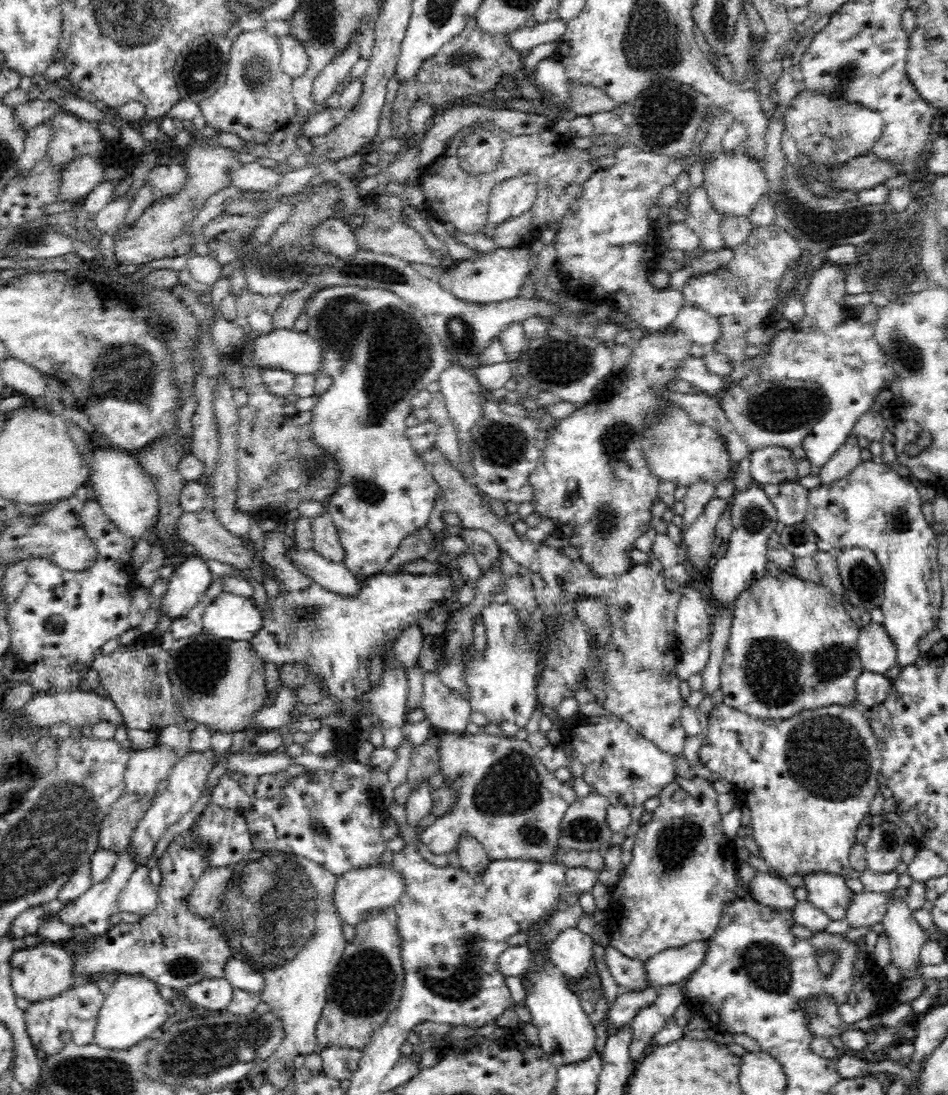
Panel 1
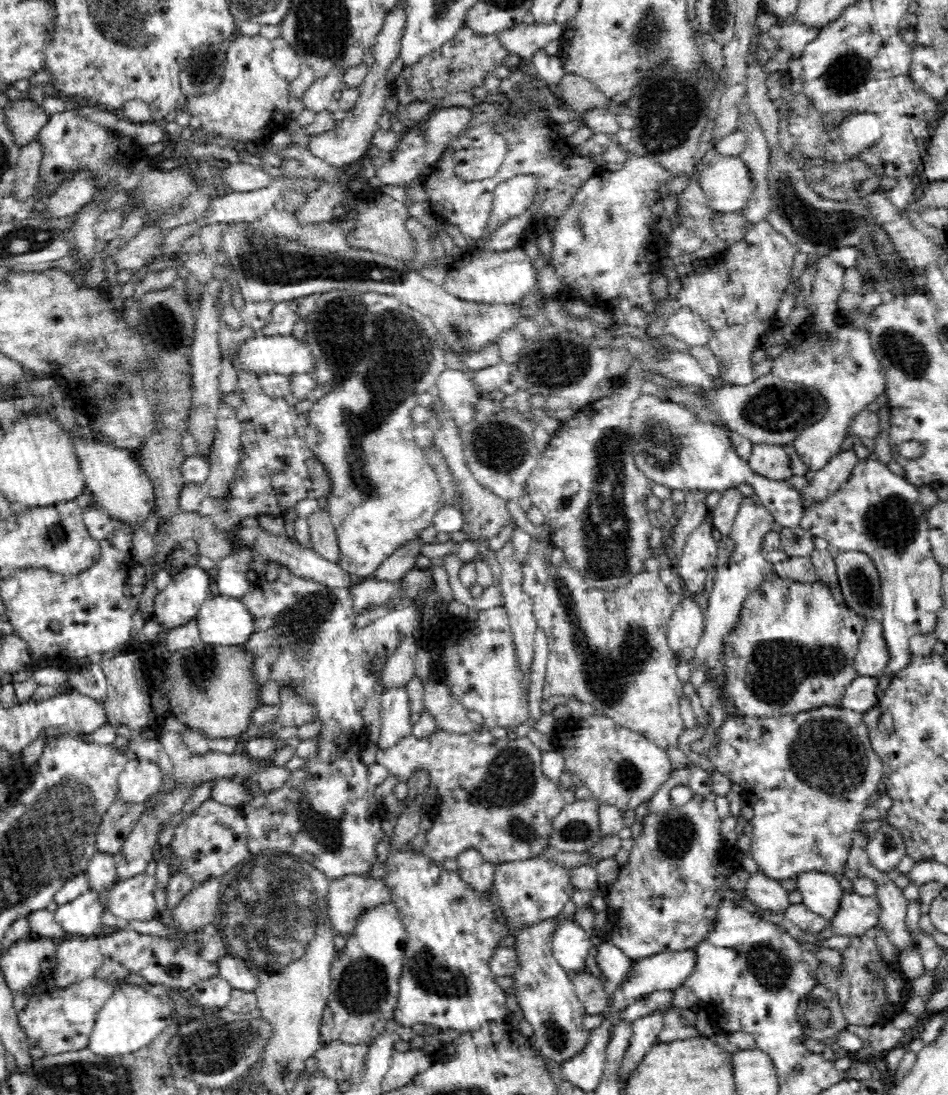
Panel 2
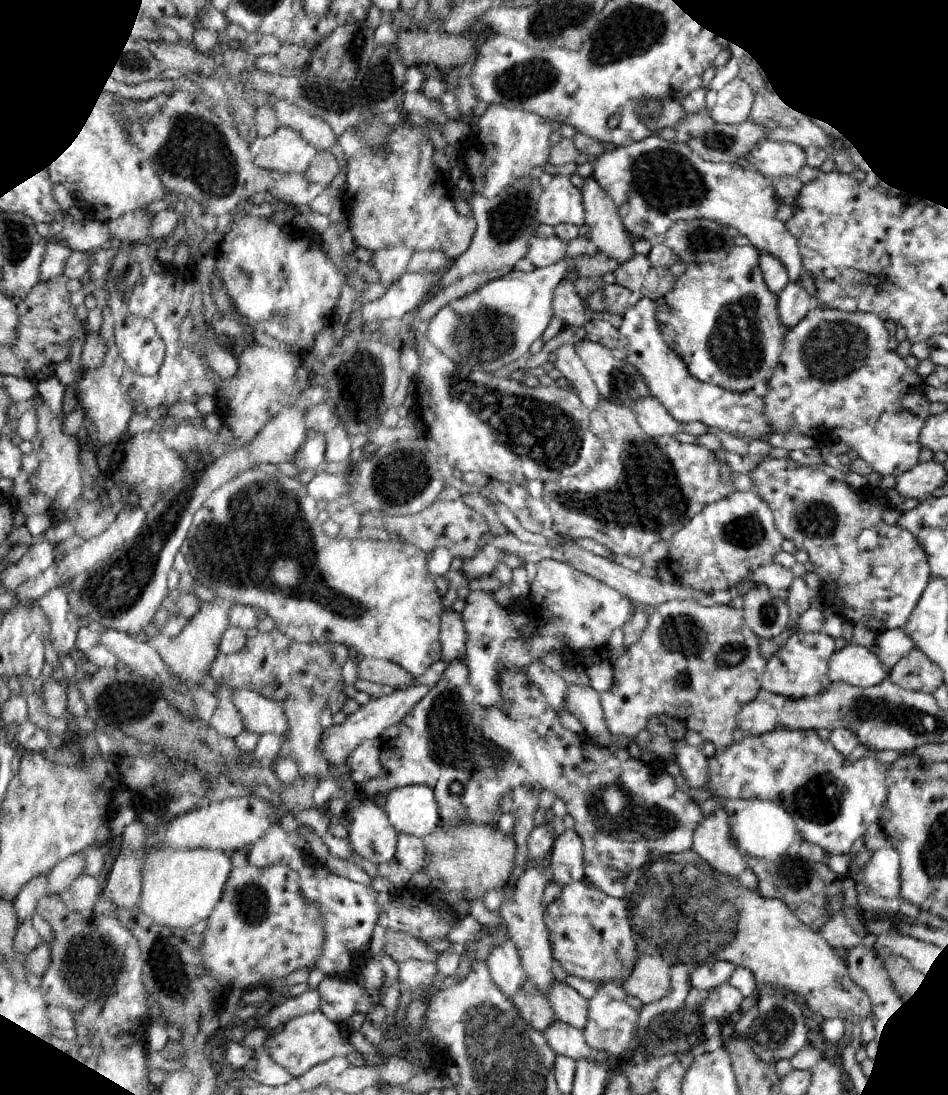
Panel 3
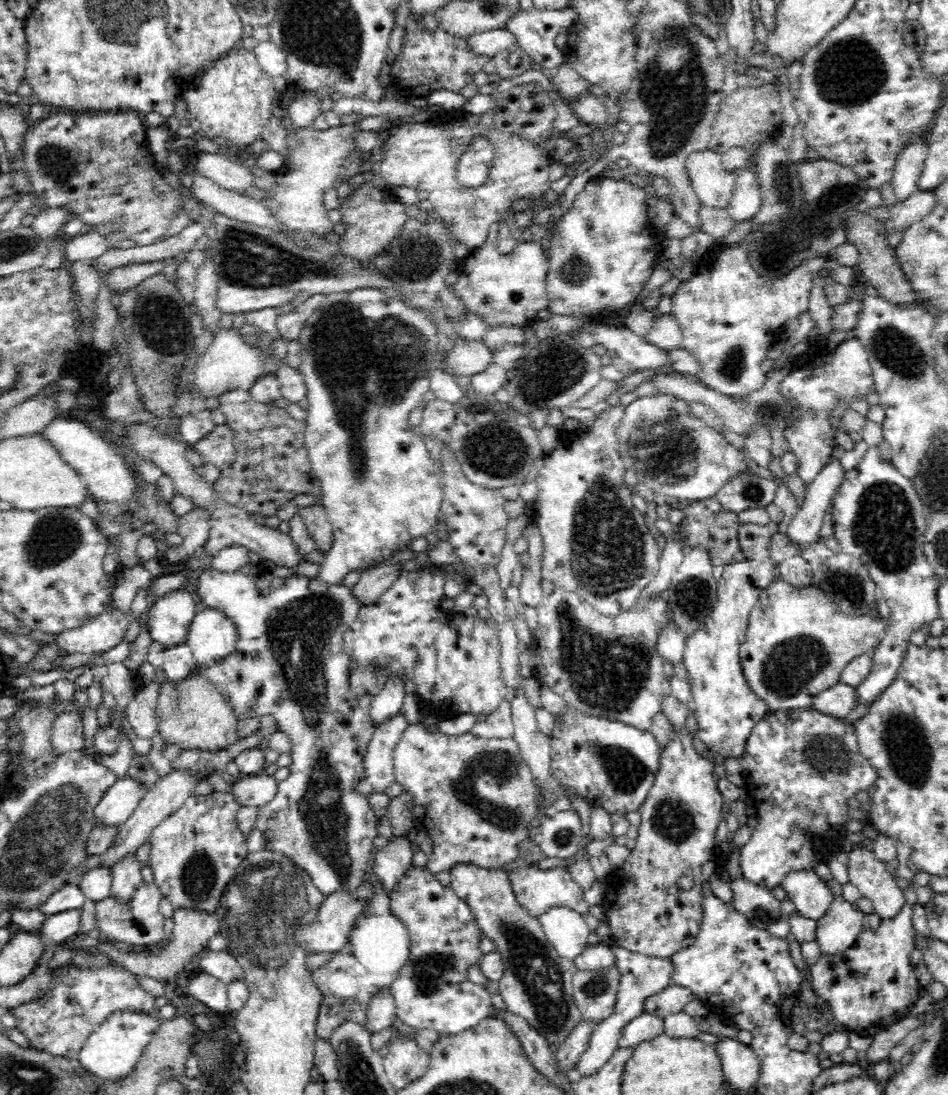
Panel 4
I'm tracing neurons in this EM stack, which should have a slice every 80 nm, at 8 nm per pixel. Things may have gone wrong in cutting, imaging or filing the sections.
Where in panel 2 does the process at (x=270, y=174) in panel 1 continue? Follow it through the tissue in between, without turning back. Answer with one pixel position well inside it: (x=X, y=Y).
(x=243, y=178)

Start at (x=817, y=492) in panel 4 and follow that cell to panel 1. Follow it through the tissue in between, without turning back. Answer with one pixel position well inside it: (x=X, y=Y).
(x=838, y=467)

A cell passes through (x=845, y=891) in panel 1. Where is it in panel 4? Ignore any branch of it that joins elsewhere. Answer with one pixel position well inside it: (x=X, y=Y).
(x=812, y=896)

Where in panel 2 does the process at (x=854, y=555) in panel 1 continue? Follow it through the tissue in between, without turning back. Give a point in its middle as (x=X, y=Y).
(x=859, y=583)

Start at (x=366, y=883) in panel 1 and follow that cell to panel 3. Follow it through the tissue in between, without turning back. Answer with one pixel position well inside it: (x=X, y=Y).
(x=712, y=842)

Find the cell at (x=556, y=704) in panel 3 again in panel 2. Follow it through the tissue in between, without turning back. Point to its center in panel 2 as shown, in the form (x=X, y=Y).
(x=400, y=667)

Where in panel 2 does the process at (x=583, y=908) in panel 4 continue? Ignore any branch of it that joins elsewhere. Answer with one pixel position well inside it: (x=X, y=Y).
(x=447, y=982)

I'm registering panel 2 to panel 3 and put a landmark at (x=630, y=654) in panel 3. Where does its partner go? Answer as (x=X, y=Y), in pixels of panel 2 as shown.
(x=462, y=736)

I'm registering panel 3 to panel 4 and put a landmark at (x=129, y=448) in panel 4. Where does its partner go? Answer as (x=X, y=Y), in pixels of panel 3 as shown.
(x=212, y=793)

